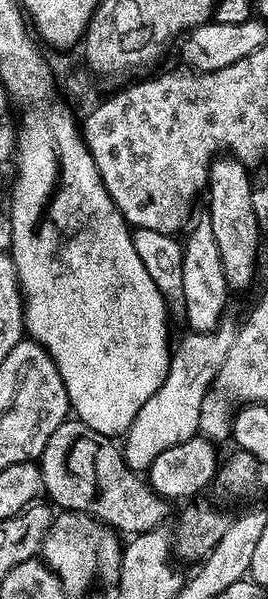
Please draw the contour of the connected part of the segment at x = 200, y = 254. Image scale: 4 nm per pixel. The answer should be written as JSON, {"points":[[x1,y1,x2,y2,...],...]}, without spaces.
{"points":[[201,218,195,224,188,229,189,237,183,240,183,294,186,295,184,323,195,332,214,332,218,324,222,323,224,316,221,315,225,312,231,289,223,274,223,262,219,258,219,246,215,246,211,222,208,218]]}

